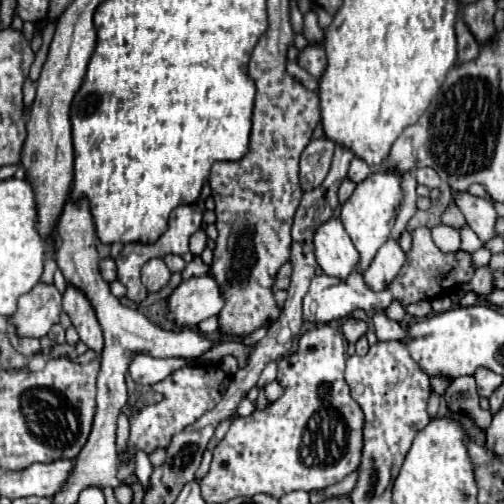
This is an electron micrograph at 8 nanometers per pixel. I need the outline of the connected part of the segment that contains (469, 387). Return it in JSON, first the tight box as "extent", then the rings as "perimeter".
{"extent":[445,377,491,429],"perimeter":[[[473,377],[453,379],[451,385],[447,387],[445,397],[447,397],[447,405],[453,411],[469,413],[481,429],[487,429],[491,425],[491,411],[483,411],[479,407],[479,393],[475,389],[475,379]]]}

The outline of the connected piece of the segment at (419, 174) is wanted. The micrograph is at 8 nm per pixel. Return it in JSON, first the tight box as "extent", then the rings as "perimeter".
{"extent":[415,169,441,189],"perimeter":[[[417,169],[415,171],[415,179],[417,179],[417,183],[421,183],[421,185],[427,185],[429,189],[433,189],[433,187],[439,187],[441,185],[441,179],[439,179],[439,175],[433,171],[433,169]]]}

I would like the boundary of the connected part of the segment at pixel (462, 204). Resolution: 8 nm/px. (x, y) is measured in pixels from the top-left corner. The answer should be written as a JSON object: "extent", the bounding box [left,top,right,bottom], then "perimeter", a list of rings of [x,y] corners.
{"extent":[453,191,497,243],"perimeter":[[[453,191],[453,201],[455,205],[459,205],[463,217],[467,217],[467,225],[479,235],[483,243],[495,237],[497,213],[489,201],[467,191]]]}

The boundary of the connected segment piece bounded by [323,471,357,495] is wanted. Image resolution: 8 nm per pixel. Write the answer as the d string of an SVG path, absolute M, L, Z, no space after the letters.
M357 471L349 473L341 483L323 489L323 493L325 493L325 495L347 495L347 493L351 493L351 489L355 487L355 481L357 481Z

